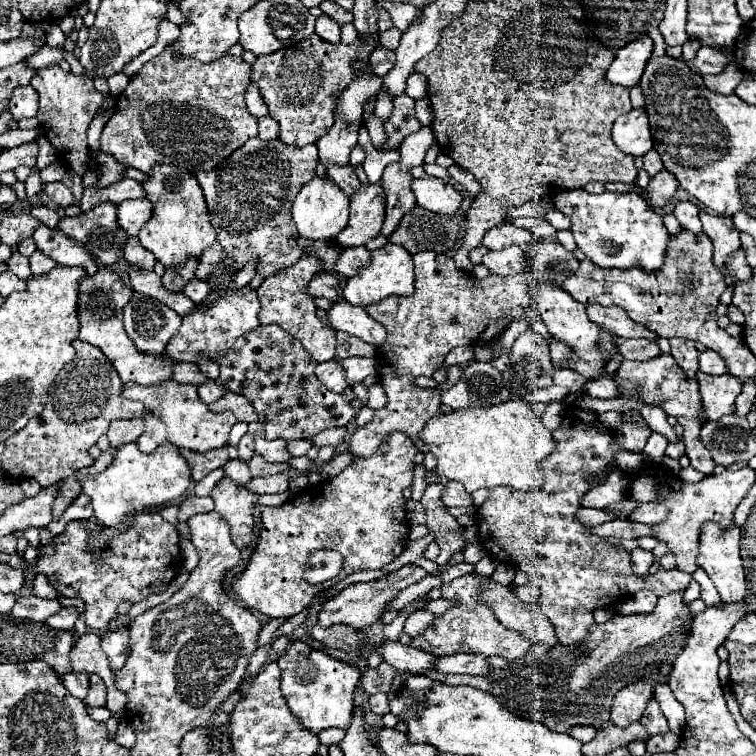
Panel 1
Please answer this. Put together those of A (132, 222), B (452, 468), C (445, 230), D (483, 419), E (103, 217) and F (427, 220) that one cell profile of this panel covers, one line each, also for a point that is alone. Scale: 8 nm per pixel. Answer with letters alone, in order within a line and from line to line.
A
B D
C F
E

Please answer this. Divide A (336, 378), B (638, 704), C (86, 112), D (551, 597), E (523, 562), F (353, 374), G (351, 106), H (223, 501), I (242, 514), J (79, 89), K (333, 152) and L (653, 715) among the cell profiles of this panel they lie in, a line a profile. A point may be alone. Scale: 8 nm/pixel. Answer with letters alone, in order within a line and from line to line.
A
B
C J
D E
F
G K
H I
L

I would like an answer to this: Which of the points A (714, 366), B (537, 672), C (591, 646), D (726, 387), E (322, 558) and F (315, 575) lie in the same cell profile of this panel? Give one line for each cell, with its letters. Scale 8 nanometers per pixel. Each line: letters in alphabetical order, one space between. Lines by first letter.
A
B C
D
E F

